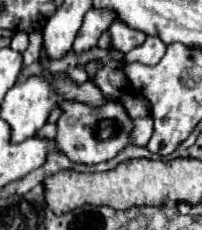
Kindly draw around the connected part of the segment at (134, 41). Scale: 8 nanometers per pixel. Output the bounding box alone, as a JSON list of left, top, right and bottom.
[108,21,146,53]

